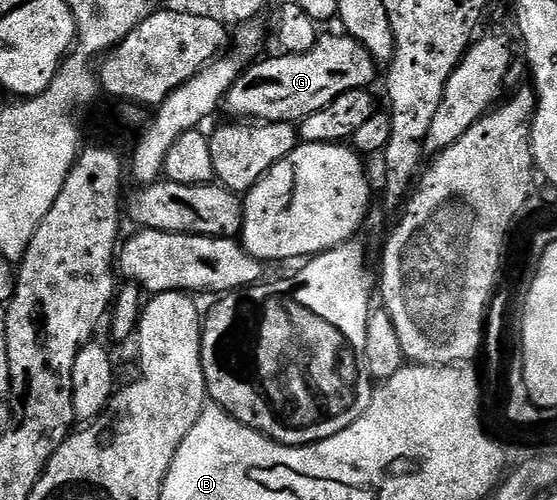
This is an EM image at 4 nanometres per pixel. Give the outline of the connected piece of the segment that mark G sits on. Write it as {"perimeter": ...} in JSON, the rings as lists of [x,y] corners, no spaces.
{"perimeter":[[[323,32],[312,51],[282,53],[267,61],[255,60],[243,69],[236,83],[232,83],[224,98],[224,109],[234,116],[231,118],[245,119],[250,123],[301,123],[308,115],[320,111],[320,107],[328,107],[336,95],[373,86],[376,62],[372,55],[368,55],[356,39],[338,33]]]}

